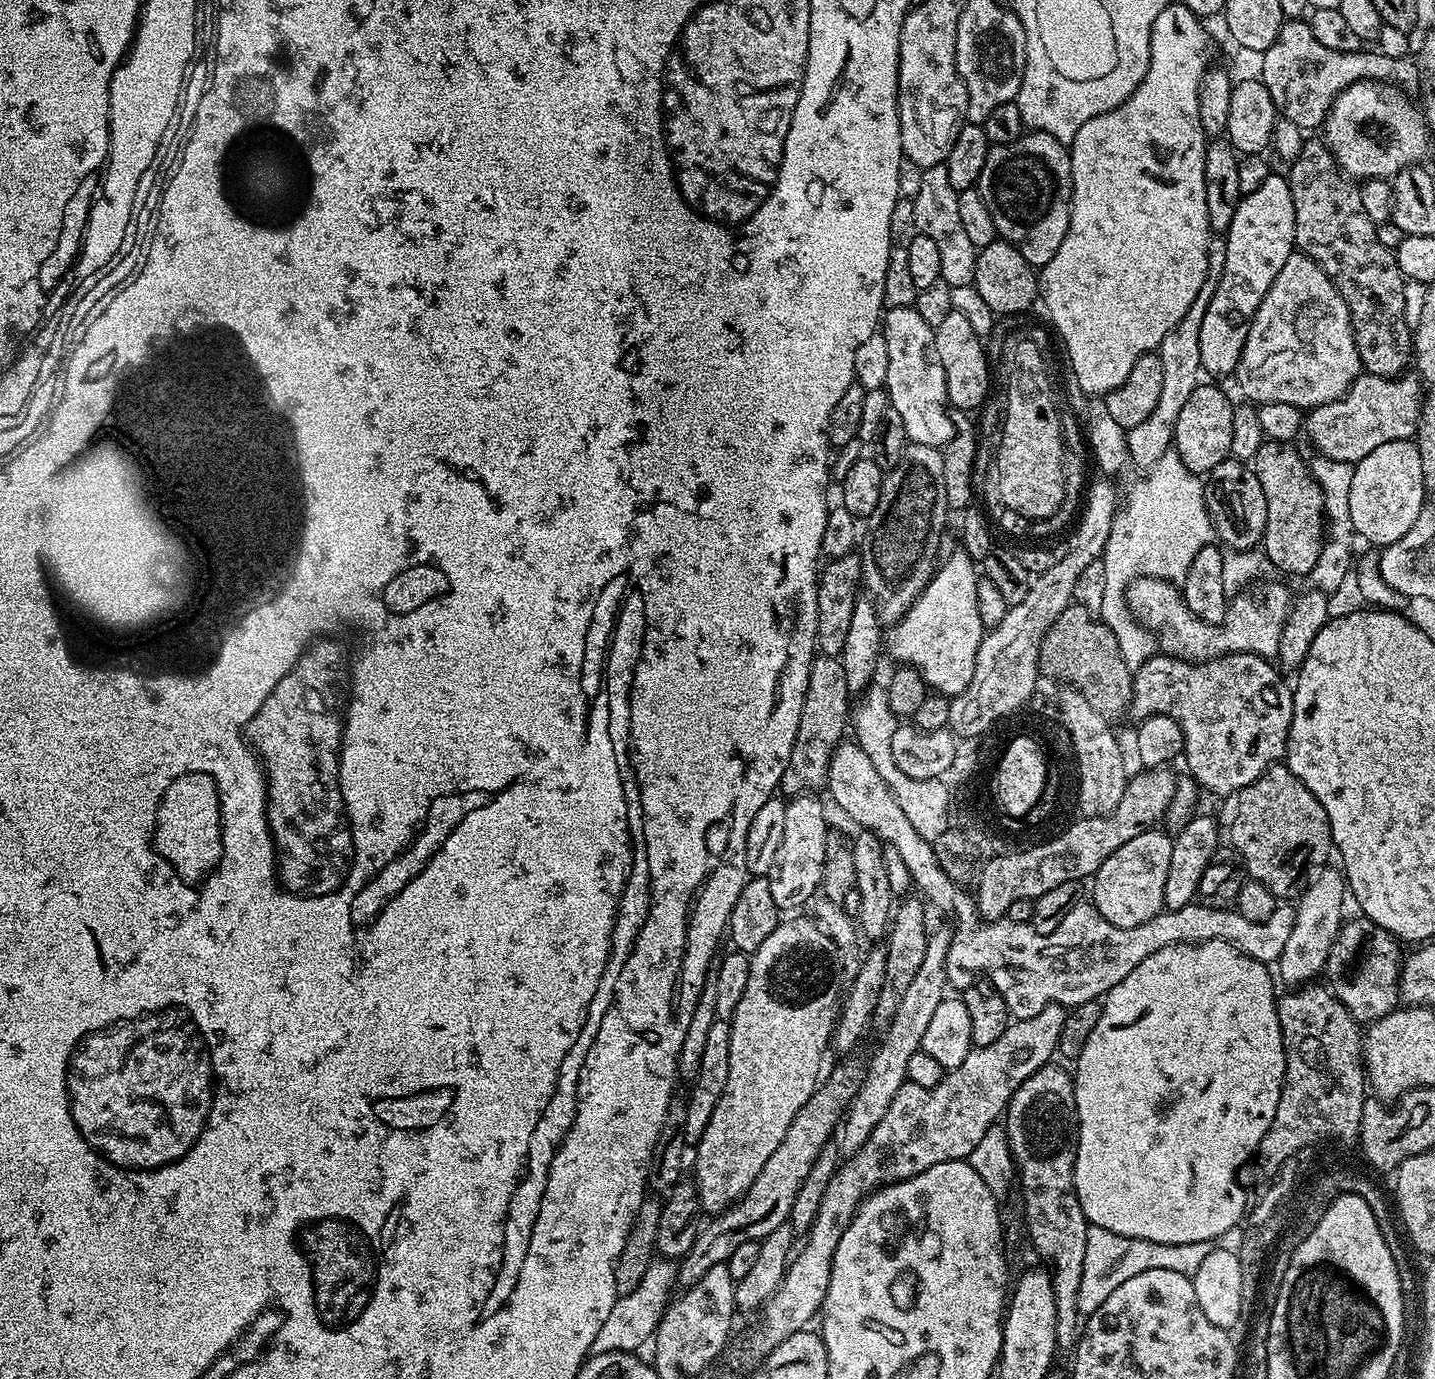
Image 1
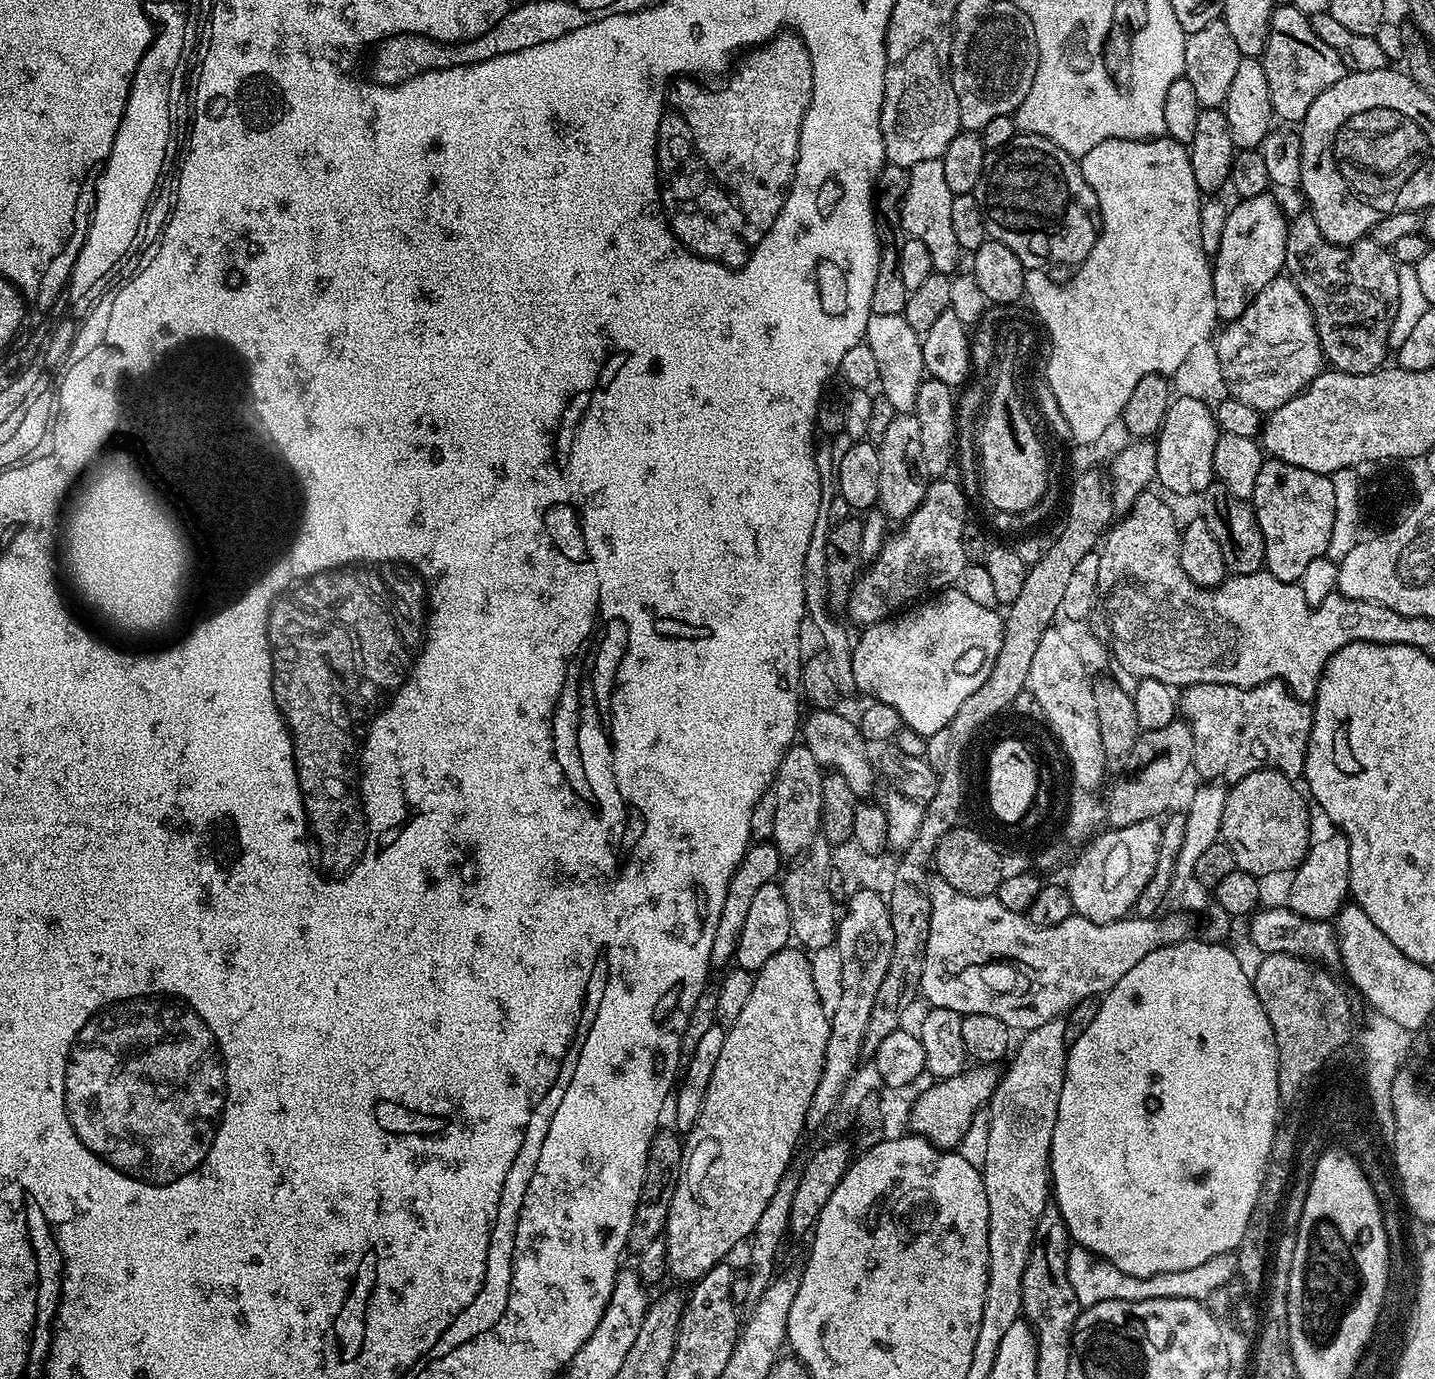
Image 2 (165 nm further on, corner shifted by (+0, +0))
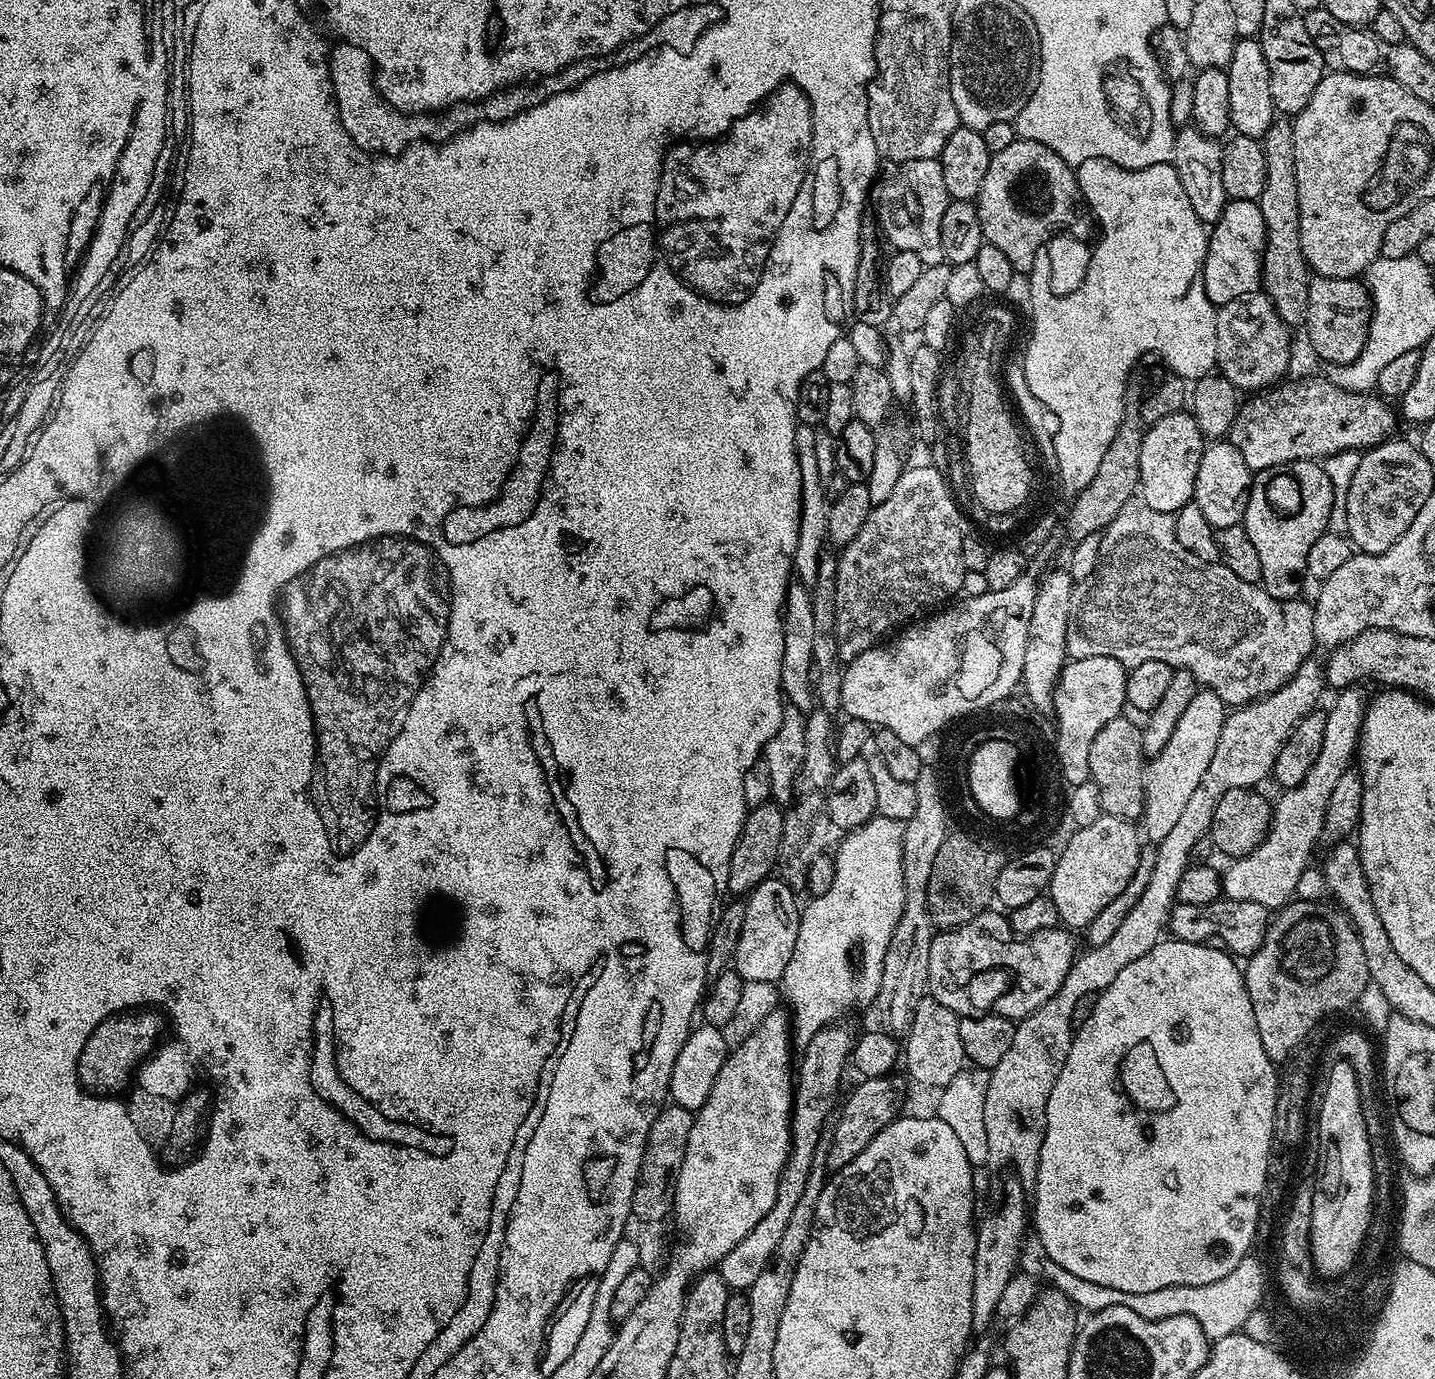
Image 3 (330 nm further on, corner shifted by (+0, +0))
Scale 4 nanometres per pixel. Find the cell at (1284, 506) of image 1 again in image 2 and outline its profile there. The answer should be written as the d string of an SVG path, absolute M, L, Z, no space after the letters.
M1265 459L1254 481L1251 501L1264 535L1264 568L1274 578L1295 584L1314 558L1325 555L1334 530L1334 486L1331 475Z

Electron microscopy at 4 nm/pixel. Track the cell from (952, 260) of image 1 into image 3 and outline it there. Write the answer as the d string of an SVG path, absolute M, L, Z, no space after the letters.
M939 159L905 160L892 176L889 184L880 188L874 211L883 239L893 245L895 251L910 250L918 254L925 266L945 263L942 250L942 214L946 214L949 202L946 182L942 182L942 166Z

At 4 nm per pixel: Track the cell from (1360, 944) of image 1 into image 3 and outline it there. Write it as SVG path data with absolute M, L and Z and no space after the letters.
M1221 898L1202 906L1177 903L1168 919L1167 931L1170 933L1171 939L1194 942L1195 944L1207 944L1215 941L1214 938L1217 936L1221 940L1217 941L1233 957L1247 958L1262 946L1264 935L1268 932L1269 923L1269 909L1258 905L1257 902Z

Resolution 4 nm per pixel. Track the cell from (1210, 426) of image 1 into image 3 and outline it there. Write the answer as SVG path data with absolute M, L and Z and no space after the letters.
M1181 410L1174 414L1166 414L1166 418L1158 418L1158 422L1147 425L1142 438L1142 452L1139 455L1140 480L1138 483L1139 499L1146 502L1154 510L1177 513L1182 506L1192 500L1194 494L1194 478L1198 478L1198 462L1202 462L1202 454L1206 447L1206 438L1202 430L1198 430L1198 422L1191 411Z

